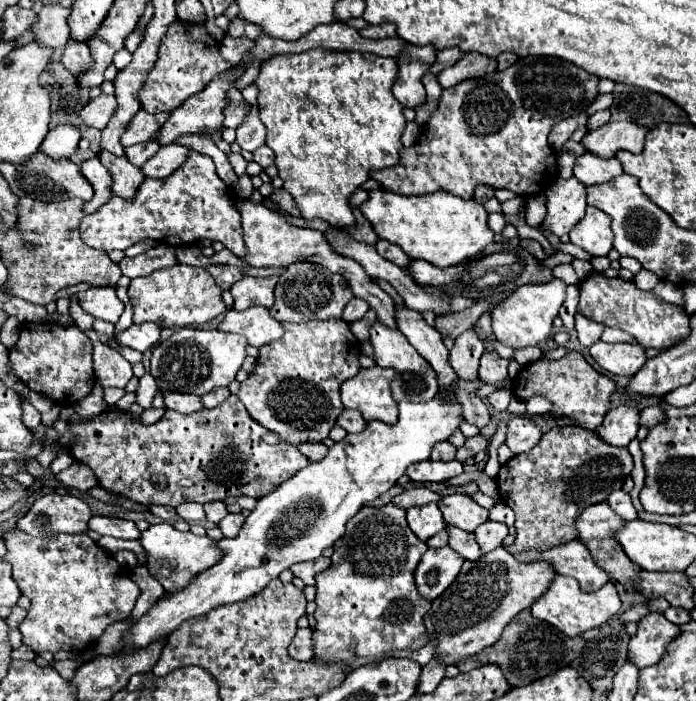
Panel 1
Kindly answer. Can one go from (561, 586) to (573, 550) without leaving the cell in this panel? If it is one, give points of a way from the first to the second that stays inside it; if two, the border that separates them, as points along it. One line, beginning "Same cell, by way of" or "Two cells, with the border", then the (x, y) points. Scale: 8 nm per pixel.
Two cells, with the border (557, 574), (573, 577), (579, 583), (580, 589), (582, 589), (582, 591), (585, 592), (597, 591), (606, 583), (611, 582)

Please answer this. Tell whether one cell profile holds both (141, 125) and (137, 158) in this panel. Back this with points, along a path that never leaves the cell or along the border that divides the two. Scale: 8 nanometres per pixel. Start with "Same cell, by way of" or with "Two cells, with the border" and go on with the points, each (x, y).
Two cells, with the border (125, 148), (131, 147), (132, 145), (147, 143), (156, 140)

